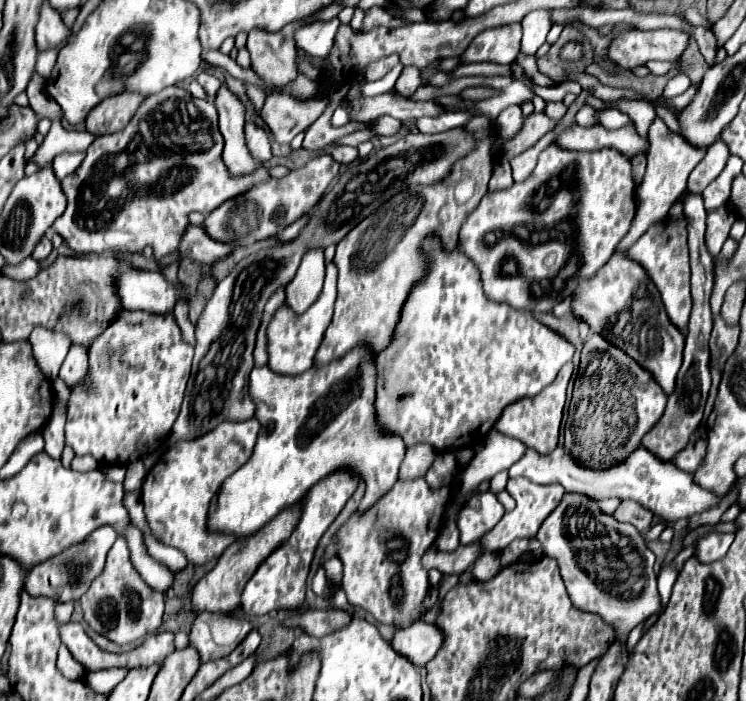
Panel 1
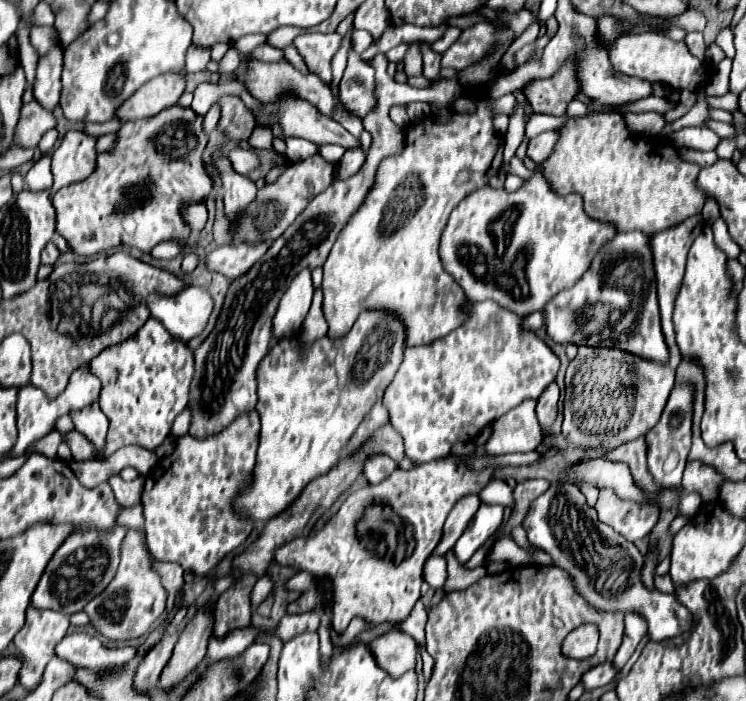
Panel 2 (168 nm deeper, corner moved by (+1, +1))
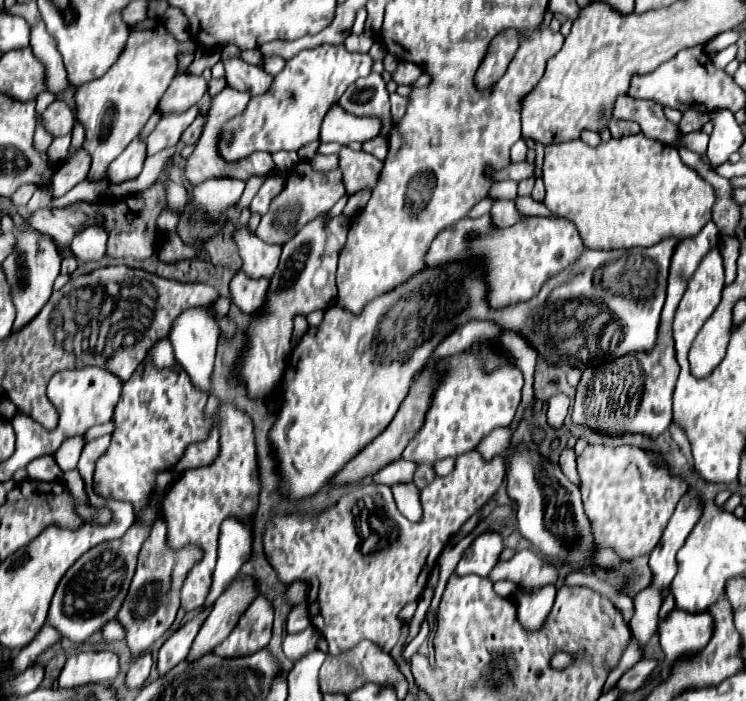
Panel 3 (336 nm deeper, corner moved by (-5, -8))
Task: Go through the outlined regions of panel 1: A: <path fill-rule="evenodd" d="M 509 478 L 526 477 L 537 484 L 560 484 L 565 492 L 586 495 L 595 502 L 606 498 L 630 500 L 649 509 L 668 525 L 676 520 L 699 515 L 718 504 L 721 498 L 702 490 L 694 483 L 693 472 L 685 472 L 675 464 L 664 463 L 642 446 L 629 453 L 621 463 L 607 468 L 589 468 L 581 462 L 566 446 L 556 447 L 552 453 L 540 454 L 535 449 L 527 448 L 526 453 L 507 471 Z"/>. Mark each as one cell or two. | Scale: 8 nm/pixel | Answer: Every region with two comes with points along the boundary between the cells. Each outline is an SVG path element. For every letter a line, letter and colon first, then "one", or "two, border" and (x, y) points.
A: one

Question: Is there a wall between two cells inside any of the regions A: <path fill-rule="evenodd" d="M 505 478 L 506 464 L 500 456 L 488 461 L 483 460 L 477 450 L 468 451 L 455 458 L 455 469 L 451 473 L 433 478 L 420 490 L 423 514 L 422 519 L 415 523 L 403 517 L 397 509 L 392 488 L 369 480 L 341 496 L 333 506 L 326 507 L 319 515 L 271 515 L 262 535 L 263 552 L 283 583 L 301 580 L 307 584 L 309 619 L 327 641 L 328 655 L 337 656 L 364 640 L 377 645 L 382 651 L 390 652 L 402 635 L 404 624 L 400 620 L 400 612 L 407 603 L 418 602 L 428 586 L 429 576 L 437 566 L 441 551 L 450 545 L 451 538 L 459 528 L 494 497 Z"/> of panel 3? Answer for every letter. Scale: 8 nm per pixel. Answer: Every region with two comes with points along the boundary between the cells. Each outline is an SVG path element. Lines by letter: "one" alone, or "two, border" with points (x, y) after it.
A: one

